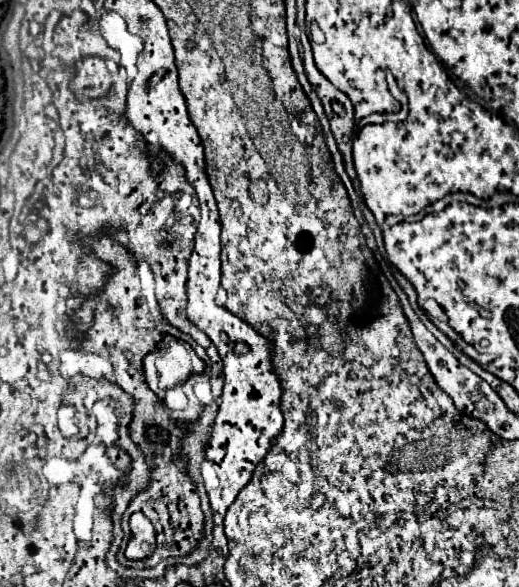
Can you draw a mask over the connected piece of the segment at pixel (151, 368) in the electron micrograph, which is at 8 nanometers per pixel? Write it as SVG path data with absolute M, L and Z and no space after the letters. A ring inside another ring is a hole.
M149 352L145 358L143 358L143 374L145 374L145 382L147 386L157 392L157 370L155 370L155 352Z

